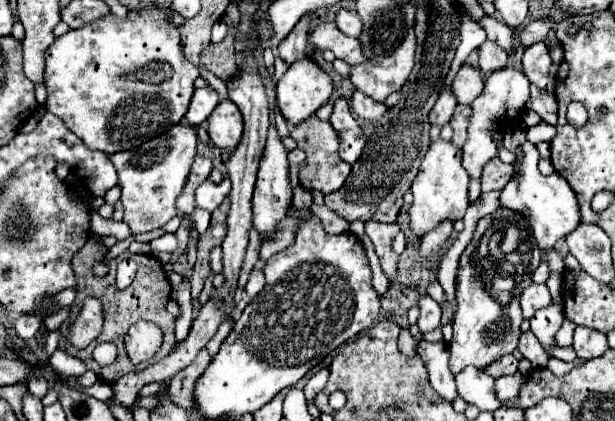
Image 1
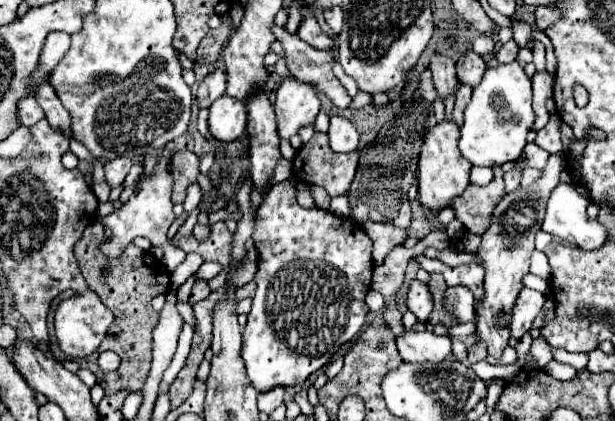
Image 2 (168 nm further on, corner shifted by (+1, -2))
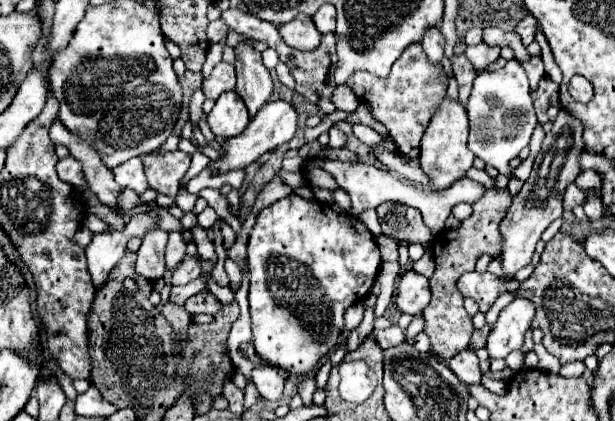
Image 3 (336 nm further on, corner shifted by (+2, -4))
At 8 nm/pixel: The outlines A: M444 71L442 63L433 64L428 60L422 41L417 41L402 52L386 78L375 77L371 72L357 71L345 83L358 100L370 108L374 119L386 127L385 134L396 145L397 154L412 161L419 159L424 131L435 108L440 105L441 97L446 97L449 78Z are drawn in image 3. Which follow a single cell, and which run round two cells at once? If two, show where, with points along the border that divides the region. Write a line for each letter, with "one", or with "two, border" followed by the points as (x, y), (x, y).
A: one

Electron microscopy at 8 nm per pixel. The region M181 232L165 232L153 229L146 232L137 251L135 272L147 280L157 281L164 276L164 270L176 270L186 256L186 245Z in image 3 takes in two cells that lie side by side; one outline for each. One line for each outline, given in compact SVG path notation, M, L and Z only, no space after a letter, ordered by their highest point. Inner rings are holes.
M153 229L146 232L142 244L137 251L135 272L144 276L147 280L157 281L164 276L167 269L165 262L165 249L169 238L169 232Z
M170 232L165 249L166 267L174 271L179 266L180 261L186 256L186 245L181 232Z

